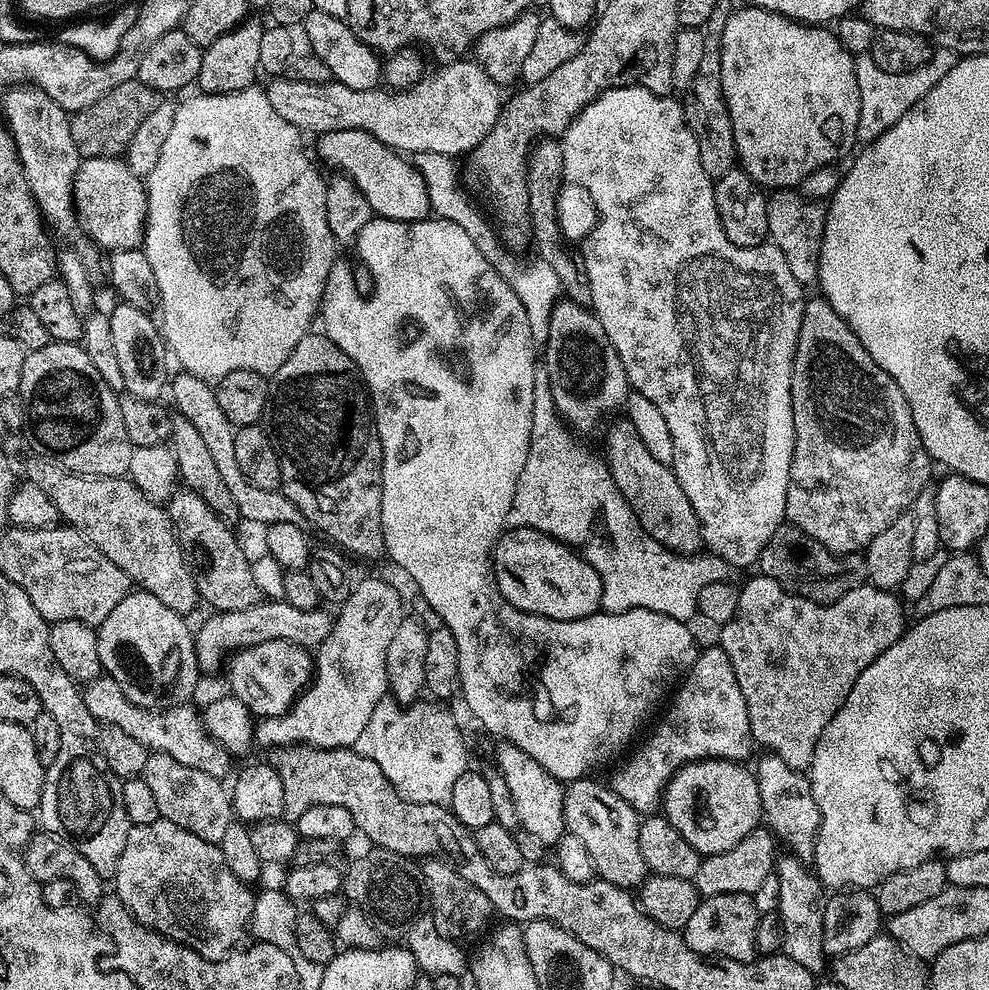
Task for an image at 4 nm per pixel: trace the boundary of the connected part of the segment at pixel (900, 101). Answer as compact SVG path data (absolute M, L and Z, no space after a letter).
M936 48L929 58L927 64L922 65L913 72L903 72L902 74L890 74L882 70L870 54L857 55L854 59L854 74L858 78L858 130L856 139L861 145L866 145L874 138L881 136L914 102L918 102L924 95L933 88L950 70L954 70L957 53L946 50L945 48Z

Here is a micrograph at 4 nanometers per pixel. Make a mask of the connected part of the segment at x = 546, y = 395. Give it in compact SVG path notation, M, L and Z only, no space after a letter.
M538 370L534 374L534 414L532 415L532 425L530 426L530 450L526 454L526 466L522 470L522 474L518 478L518 486L514 490L514 502L510 502L510 514L508 515L507 527L512 530L531 530L541 532L547 536L552 536L556 540L561 540L567 547L572 548L580 555L586 564L594 566L594 570L598 570L600 575L600 583L604 587L602 594L601 609L606 612L625 612L626 610L634 610L641 608L642 610L654 610L658 614L666 614L670 618L678 618L679 620L691 621L691 616L697 615L696 607L698 606L698 594L702 592L703 587L710 586L710 582L722 582L728 580L733 575L734 569L731 564L727 564L722 558L711 554L677 554L669 550L666 546L662 546L650 534L646 534L646 530L638 522L638 518L634 514L634 510L630 510L630 506L626 502L626 498L622 498L622 494L614 486L612 475L608 472L607 463L595 460L582 445L579 444L577 433L564 423L564 419L560 417L560 411L554 406L554 394L550 392L550 378L546 378L546 374L542 370Z

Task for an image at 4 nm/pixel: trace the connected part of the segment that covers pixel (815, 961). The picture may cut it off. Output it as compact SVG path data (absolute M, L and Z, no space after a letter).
M791 854L777 859L774 874L778 878L778 911L782 918L783 955L798 966L806 966L813 974L820 974L826 968L826 953L823 948L823 912L826 889L816 877L815 871L805 861Z

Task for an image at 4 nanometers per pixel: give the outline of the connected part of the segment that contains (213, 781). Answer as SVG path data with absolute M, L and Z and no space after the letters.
M161 752L149 754L142 775L146 786L154 793L163 819L174 822L174 826L182 826L182 830L190 830L190 834L198 834L198 838L211 844L222 842L226 828L234 821L234 813L229 789L225 785L223 788L217 777L194 770L194 766L182 766L182 762Z

